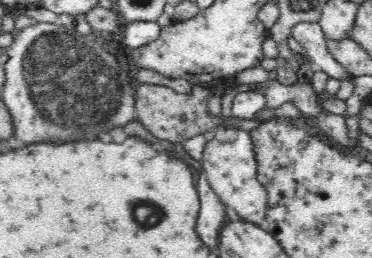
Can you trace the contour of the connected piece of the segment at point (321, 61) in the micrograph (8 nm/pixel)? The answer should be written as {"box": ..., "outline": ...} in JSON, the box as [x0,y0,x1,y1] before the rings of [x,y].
{"box":[291,23,356,82],"outline":[[[298,23],[291,28],[293,38],[305,49],[306,54],[312,59],[313,71],[323,72],[339,81],[353,82],[356,78],[347,71],[329,52],[324,31],[318,23]]]}

